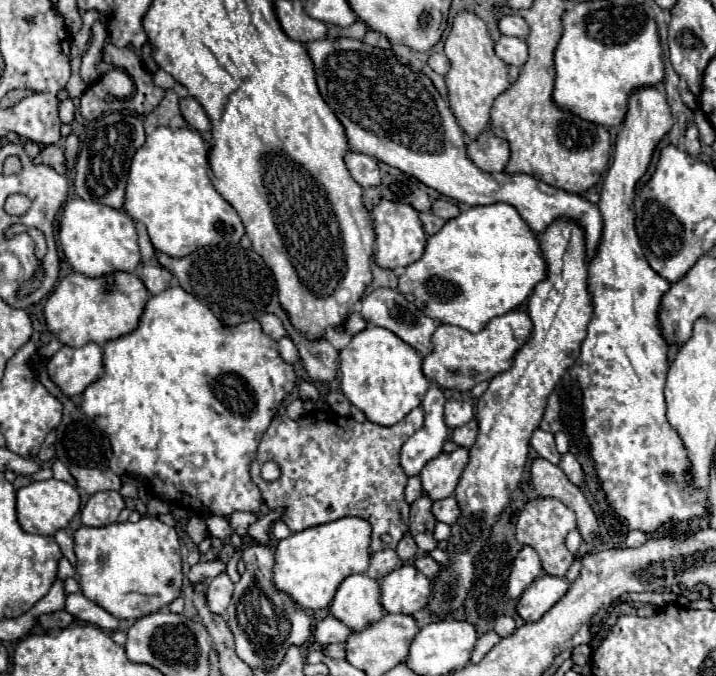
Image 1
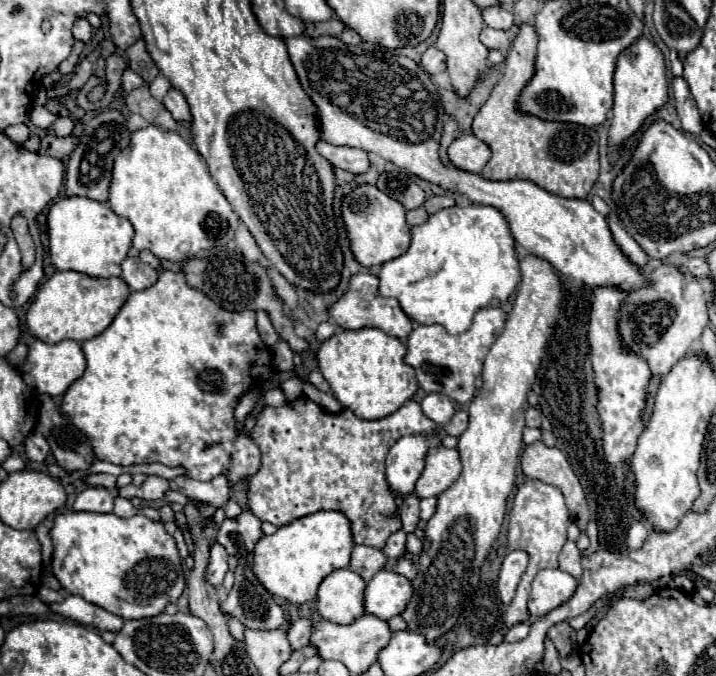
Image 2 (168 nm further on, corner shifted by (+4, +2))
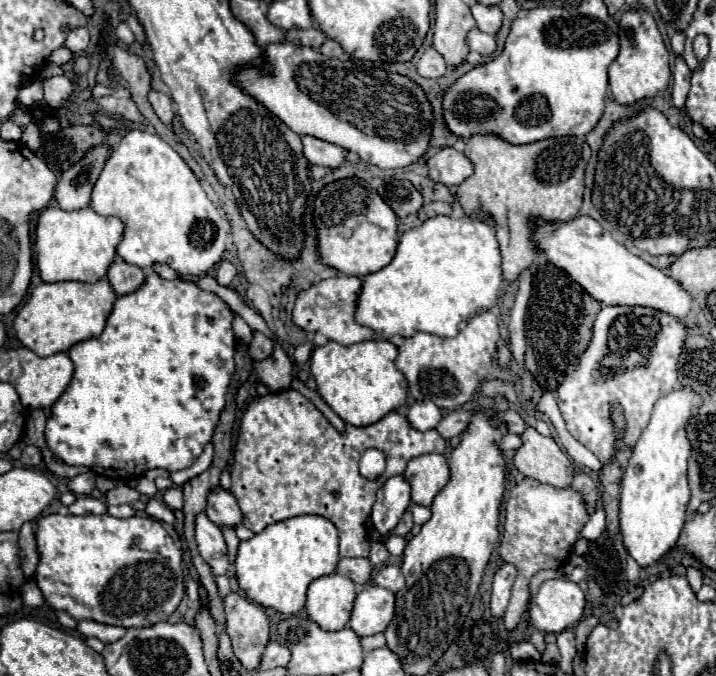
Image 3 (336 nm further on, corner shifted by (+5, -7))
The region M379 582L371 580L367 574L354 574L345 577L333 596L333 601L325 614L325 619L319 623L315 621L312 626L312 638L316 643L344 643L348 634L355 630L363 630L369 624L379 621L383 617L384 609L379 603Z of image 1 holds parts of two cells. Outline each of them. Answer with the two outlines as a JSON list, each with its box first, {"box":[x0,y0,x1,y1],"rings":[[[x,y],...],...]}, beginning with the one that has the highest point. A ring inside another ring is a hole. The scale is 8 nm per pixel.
[{"box":[327,573,385,631],"rings":[[[364,573],[349,575],[335,591],[327,613],[352,631],[363,630],[385,613],[379,597],[379,582]]]},{"box":[311,614,352,644],"rings":[[[328,614],[325,615],[325,619],[321,619],[319,623],[317,621],[313,623],[311,639],[321,644],[346,642],[348,634],[352,633],[352,629],[341,623],[339,619]]]}]

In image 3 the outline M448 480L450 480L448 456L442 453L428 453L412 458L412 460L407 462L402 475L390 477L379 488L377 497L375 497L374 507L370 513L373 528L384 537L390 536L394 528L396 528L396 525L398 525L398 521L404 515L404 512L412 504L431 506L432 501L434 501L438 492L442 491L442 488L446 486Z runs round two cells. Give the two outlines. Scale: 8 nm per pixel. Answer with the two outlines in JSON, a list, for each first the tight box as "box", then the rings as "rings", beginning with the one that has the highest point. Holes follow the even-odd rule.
[{"box":[401,453,450,507],"rings":[[[428,453],[412,458],[401,476],[410,484],[411,503],[429,507],[450,480],[448,456]]]},{"box":[370,476,411,536],"rings":[[[393,476],[381,486],[370,513],[372,526],[382,536],[390,536],[398,521],[410,508],[411,489],[404,477]]]}]

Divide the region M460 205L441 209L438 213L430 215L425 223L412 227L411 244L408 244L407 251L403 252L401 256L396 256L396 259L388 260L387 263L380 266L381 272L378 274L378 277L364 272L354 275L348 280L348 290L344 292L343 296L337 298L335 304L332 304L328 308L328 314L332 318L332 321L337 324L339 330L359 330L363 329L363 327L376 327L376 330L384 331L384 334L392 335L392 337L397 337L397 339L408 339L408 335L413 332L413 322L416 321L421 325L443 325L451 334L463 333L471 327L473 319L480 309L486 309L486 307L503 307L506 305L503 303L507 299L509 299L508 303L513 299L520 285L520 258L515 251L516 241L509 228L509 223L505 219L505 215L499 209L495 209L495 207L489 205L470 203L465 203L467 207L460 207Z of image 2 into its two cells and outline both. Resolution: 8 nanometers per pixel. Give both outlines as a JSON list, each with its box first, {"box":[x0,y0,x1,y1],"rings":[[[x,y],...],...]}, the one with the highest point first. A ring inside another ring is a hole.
[{"box":[378,203,520,334],"rings":[[[465,203],[467,207],[460,207],[460,205],[461,204],[448,207],[448,209],[441,209],[438,213],[430,215],[429,219],[427,219],[425,223],[412,227],[411,244],[408,244],[407,251],[403,252],[403,255],[401,256],[396,256],[396,259],[388,260],[387,263],[380,266],[381,272],[378,274],[379,294],[381,296],[397,299],[401,309],[403,309],[404,313],[413,319],[413,322],[416,321],[421,325],[443,325],[443,327],[445,327],[445,329],[447,329],[447,331],[451,334],[467,331],[467,329],[471,327],[473,319],[480,309],[486,309],[486,307],[505,306],[506,304],[503,303],[505,303],[507,299],[509,299],[508,303],[511,299],[513,299],[517,292],[517,288],[520,285],[520,258],[517,256],[517,252],[515,251],[516,241],[511,233],[511,229],[509,228],[509,223],[507,222],[507,219],[505,219],[505,215],[503,215],[499,209],[495,209],[495,207],[491,207],[489,205],[470,203]]]},{"box":[328,272,413,339],"rings":[[[366,272],[354,275],[348,280],[348,290],[328,308],[328,314],[339,330],[376,327],[376,330],[384,331],[384,334],[392,335],[397,339],[408,339],[408,335],[413,332],[413,319],[404,313],[399,301],[395,298],[381,296],[378,277]]]}]

